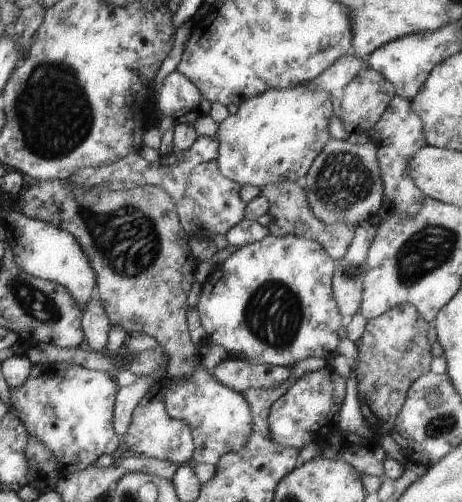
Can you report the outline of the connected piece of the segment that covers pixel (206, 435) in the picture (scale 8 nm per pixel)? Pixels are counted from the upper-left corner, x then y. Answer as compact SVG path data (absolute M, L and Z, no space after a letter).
M200 362L188 379L174 385L171 383L164 398L170 415L186 422L193 431L193 462L217 465L227 453L237 452L249 442L254 415L246 395L220 383Z

